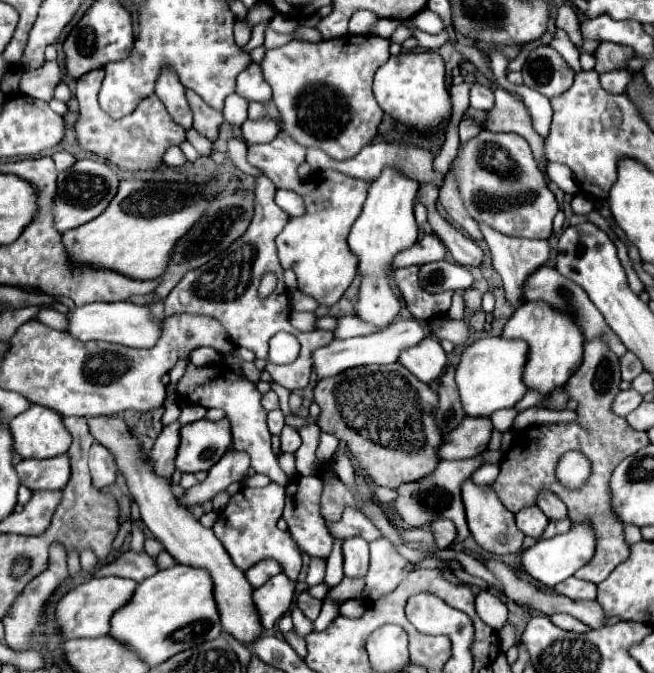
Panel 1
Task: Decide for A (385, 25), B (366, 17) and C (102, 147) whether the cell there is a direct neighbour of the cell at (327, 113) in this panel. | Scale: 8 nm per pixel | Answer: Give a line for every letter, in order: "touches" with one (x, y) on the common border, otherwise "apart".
A: touches (379, 35)
B: touches (359, 34)
C: apart

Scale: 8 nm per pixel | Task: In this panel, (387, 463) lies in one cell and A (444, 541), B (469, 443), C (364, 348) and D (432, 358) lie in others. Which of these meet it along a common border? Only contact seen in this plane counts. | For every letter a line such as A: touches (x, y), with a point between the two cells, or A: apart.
A: apart
B: touches (438, 447)
C: touches (344, 371)
D: touches (412, 373)

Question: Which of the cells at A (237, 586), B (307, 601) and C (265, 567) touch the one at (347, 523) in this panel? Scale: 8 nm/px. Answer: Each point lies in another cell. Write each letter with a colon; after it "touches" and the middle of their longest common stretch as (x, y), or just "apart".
A: apart
B: apart
C: apart

